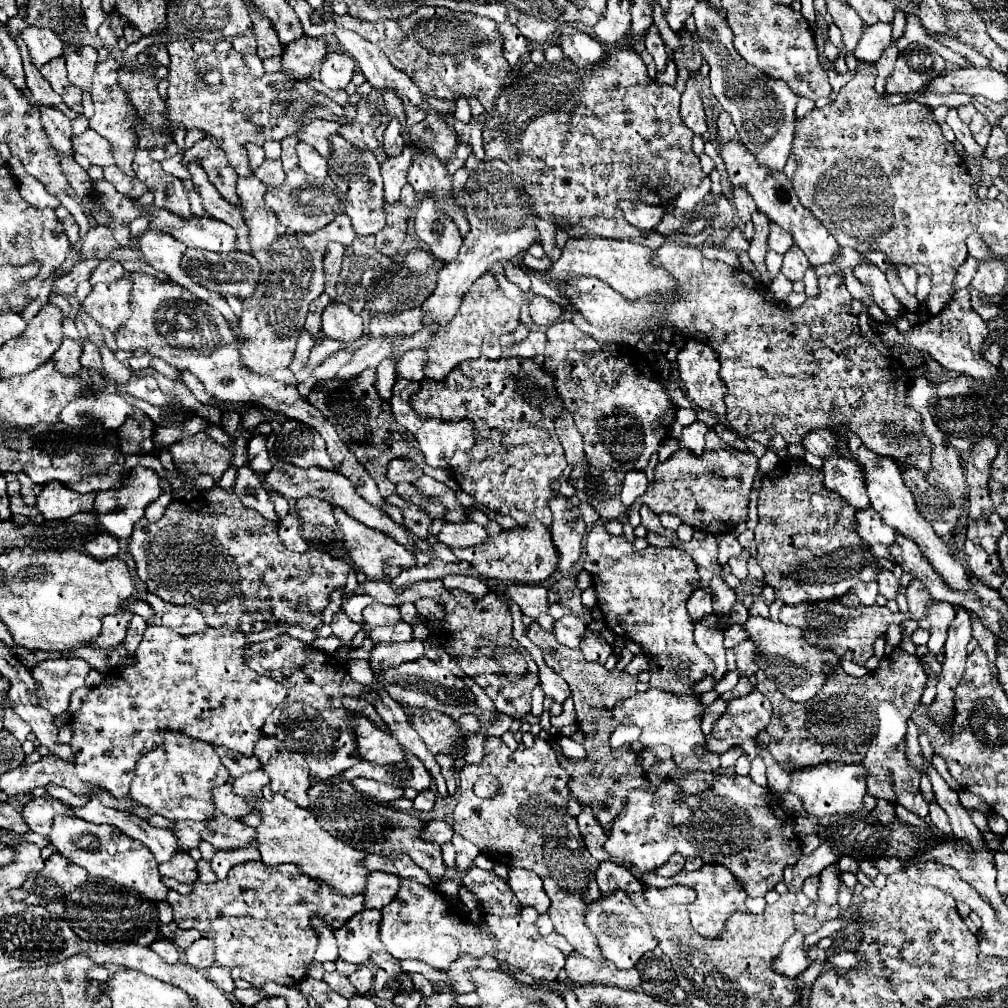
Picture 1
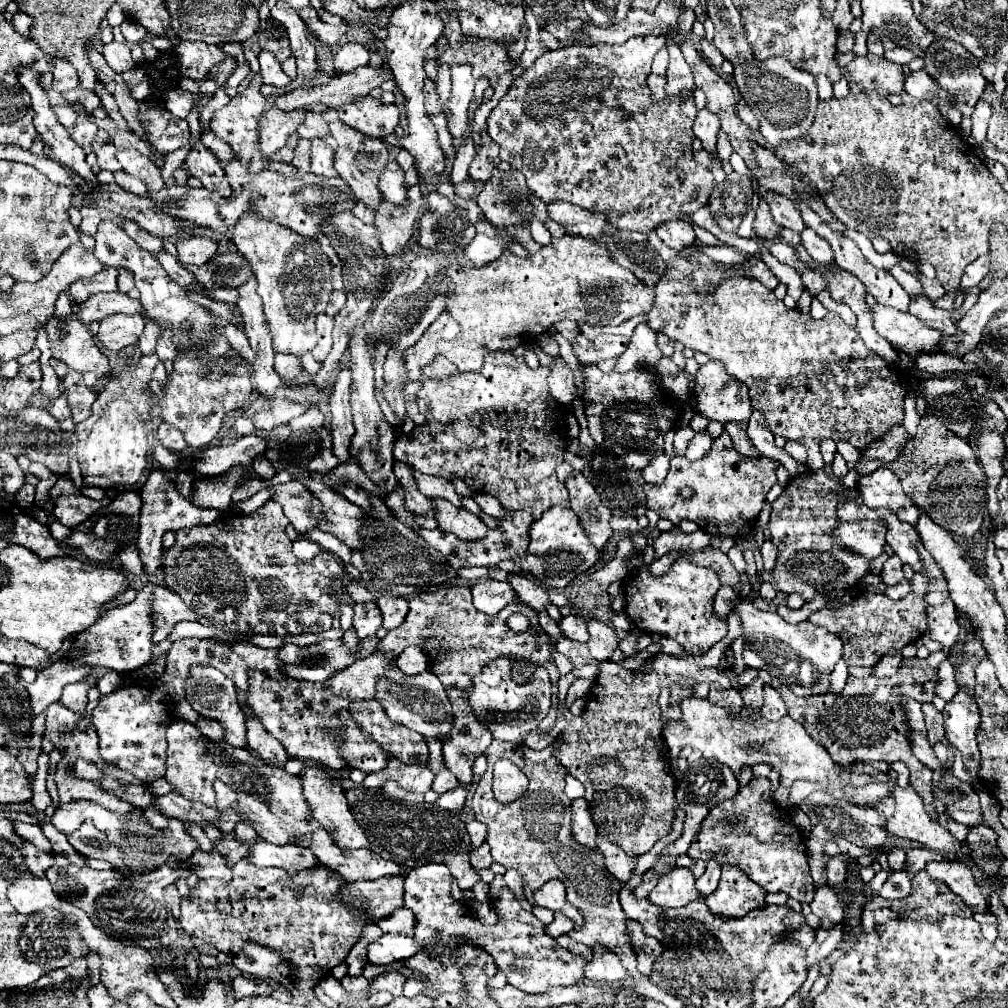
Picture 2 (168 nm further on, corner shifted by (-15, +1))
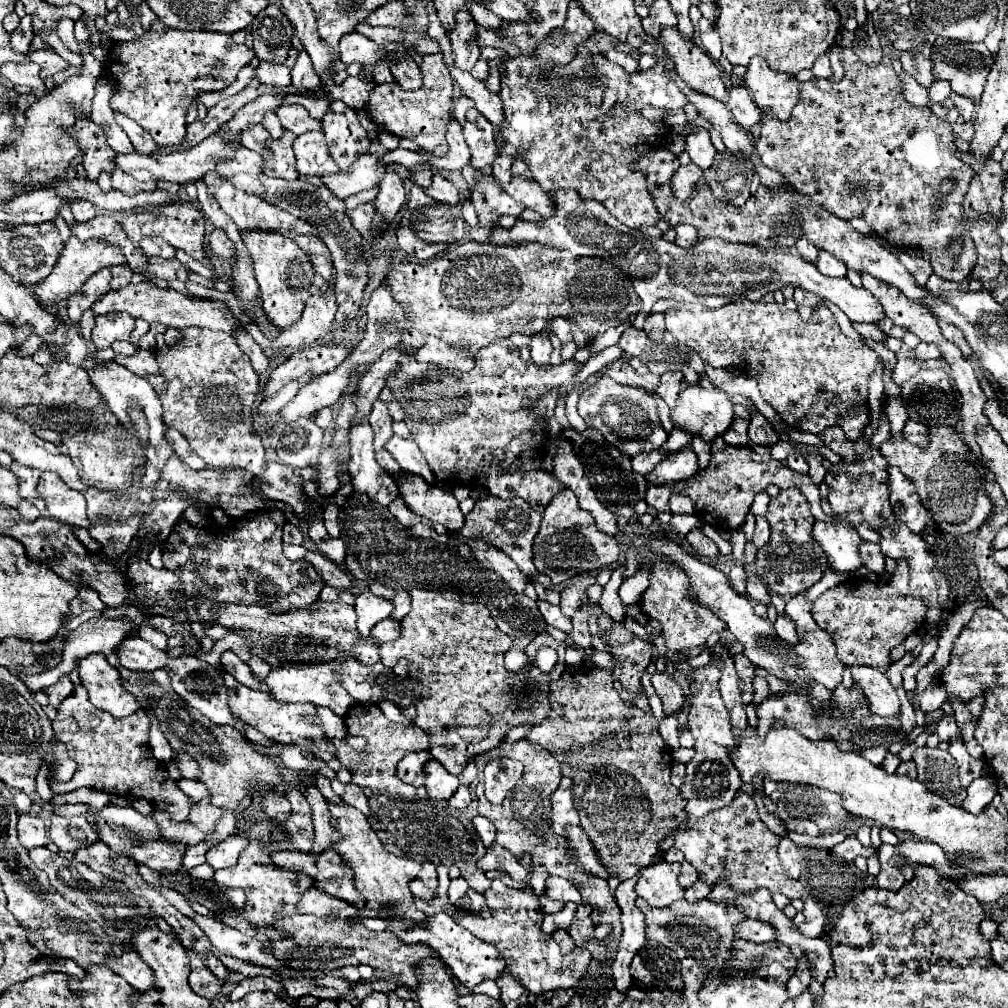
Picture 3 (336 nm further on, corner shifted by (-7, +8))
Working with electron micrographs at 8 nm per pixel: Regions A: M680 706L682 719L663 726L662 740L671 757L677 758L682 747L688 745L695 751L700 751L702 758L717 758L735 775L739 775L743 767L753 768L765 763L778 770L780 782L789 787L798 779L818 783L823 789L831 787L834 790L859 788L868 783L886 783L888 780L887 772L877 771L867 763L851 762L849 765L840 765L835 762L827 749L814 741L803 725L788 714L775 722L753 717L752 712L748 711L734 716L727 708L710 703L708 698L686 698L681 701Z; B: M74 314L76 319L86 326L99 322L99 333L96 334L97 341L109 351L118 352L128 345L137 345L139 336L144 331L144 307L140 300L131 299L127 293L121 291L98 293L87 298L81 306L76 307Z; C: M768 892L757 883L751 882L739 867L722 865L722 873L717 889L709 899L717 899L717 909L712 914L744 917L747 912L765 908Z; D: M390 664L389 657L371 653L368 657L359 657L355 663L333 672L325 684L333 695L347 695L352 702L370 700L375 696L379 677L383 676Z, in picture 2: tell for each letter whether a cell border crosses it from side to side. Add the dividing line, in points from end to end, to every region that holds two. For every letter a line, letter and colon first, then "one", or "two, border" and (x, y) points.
A: one
B: two, border (143, 314), (139, 312), (131, 314), (115, 313), (108, 315), (99, 322)
C: one
D: one

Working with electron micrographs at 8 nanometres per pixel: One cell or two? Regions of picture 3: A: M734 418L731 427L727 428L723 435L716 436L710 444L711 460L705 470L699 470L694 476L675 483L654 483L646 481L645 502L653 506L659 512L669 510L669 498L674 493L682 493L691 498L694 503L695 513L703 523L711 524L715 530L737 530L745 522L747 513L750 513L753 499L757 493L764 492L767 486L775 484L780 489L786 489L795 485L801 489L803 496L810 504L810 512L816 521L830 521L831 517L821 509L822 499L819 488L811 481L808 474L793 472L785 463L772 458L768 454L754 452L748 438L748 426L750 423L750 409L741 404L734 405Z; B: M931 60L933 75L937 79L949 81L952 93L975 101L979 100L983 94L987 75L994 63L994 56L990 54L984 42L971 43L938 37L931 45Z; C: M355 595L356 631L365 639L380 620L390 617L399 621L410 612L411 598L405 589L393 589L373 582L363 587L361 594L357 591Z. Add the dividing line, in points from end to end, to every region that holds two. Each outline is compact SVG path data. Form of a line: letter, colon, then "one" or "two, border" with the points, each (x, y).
A: two, border (722, 435), (722, 439), (726, 443), (736, 447), (750, 446)
B: one
C: two, border (365, 587), (388, 601), (391, 605), (390, 616)

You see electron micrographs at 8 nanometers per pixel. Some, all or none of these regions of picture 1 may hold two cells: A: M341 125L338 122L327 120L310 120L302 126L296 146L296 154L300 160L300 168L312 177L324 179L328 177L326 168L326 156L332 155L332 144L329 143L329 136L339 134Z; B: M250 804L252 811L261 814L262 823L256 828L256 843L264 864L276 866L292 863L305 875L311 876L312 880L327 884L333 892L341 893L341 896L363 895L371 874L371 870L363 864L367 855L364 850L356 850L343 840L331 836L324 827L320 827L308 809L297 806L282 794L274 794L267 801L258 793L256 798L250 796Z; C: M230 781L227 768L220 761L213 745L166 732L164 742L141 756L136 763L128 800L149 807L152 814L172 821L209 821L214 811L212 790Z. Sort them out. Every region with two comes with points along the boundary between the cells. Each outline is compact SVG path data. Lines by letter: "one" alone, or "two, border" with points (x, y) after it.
A: two, border (302, 142), (304, 141), (311, 145), (324, 157)
B: one
C: one

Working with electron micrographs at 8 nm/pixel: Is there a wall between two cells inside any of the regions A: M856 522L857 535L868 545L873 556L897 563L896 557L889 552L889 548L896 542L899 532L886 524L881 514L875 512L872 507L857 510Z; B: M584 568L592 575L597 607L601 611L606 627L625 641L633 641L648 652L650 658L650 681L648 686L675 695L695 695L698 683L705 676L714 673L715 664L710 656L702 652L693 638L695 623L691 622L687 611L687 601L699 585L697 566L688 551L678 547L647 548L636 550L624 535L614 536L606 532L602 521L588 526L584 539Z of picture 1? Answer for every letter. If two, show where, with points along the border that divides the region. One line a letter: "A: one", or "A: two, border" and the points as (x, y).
A: one
B: one

